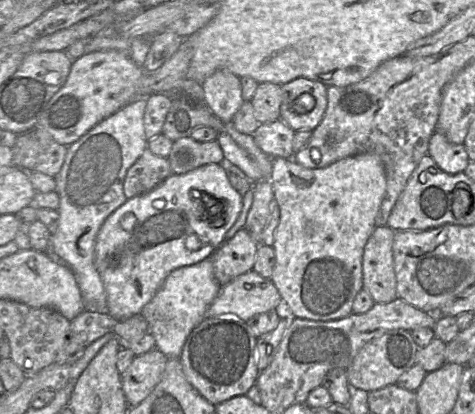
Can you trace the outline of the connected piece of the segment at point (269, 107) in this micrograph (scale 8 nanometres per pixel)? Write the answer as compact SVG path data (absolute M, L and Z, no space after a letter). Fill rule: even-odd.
M270 82L259 83L250 101L258 123L270 123L280 119L281 101L280 85Z

